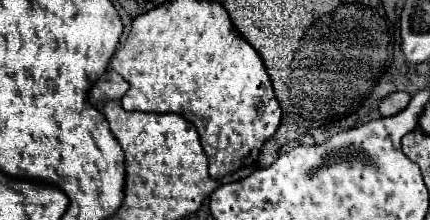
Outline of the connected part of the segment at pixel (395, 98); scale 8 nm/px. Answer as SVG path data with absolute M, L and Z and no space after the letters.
M393 92L393 94L389 94L387 98L381 100L381 104L379 104L379 114L381 114L381 116L395 116L395 114L399 114L401 110L407 108L409 100L411 100L411 96L409 96L407 92Z

